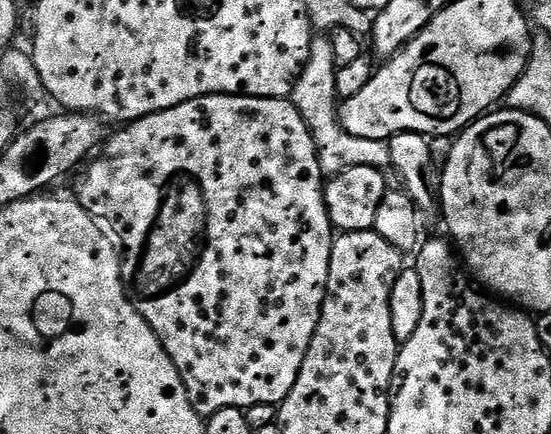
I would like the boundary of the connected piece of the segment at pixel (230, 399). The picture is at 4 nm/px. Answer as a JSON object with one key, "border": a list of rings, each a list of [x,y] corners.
{"border":[[[202,95],[173,109],[141,117],[134,123],[126,124],[114,135],[115,132],[104,142],[98,154],[86,164],[87,172],[79,179],[77,201],[100,224],[108,228],[115,227],[117,239],[119,234],[123,285],[131,296],[131,304],[137,309],[137,313],[141,313],[141,317],[145,317],[153,333],[157,333],[161,345],[165,345],[165,353],[169,353],[173,365],[177,365],[177,373],[181,373],[181,381],[189,393],[193,409],[206,417],[217,413],[217,409],[246,409],[262,403],[282,403],[285,397],[289,397],[289,389],[293,389],[297,373],[301,373],[309,341],[313,341],[313,333],[319,324],[329,281],[329,257],[333,238],[331,218],[327,212],[325,176],[307,121],[290,98]]]}

